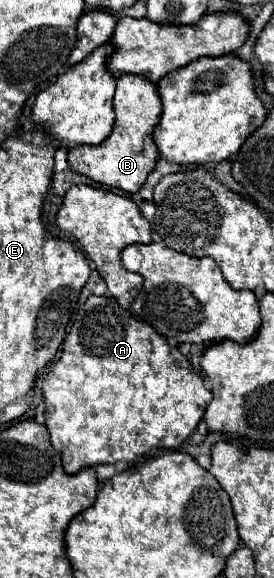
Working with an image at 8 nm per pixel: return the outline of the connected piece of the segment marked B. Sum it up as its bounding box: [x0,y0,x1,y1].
[68,75,162,193]

